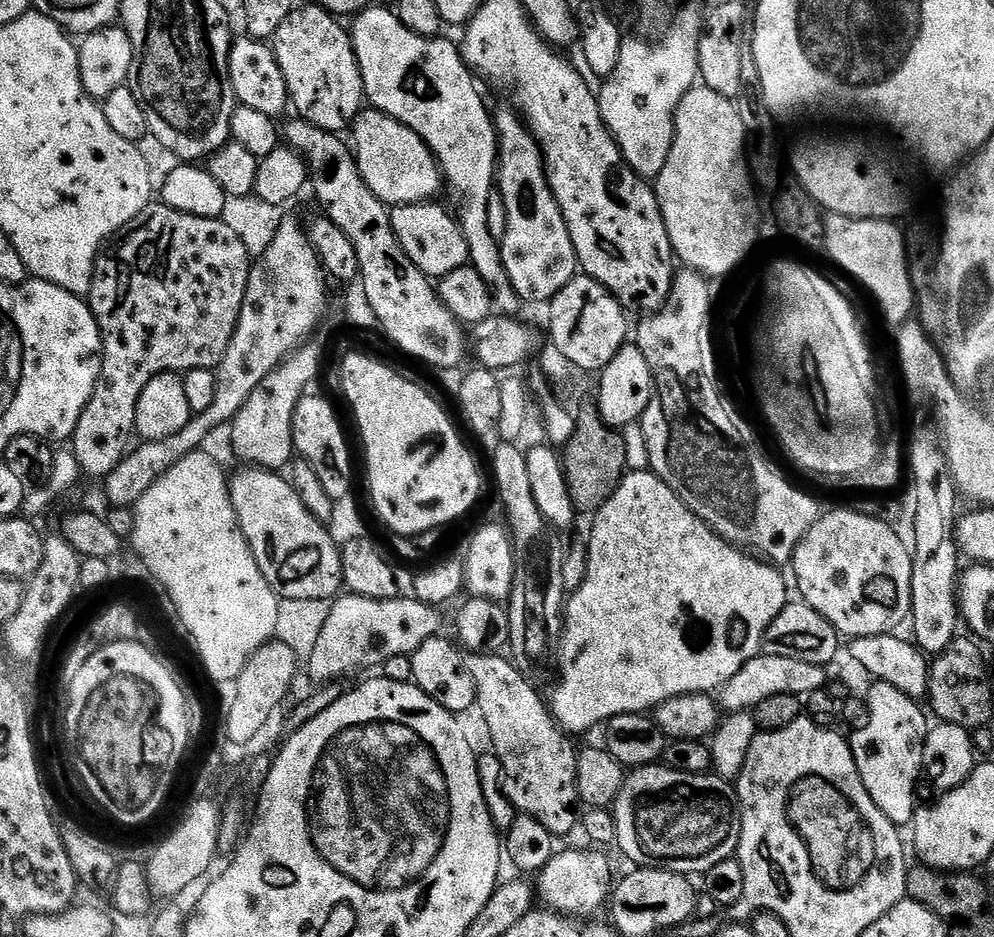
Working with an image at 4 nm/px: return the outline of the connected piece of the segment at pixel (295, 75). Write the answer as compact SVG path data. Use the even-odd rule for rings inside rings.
M314 2L293 8L286 22L278 26L274 51L286 78L291 107L295 115L327 132L343 133L360 115L366 104L364 83L358 58L352 49L347 27L325 8Z

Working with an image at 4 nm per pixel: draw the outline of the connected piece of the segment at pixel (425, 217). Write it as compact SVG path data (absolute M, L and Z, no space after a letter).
M436 202L422 204L401 204L391 209L392 229L402 246L402 250L429 278L439 278L458 270L469 263L466 238L459 223L447 207L439 208Z

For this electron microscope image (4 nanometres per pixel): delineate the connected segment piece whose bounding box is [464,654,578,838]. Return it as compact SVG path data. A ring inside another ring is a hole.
M468 654L464 664L470 678L474 678L476 704L492 739L491 751L502 762L506 798L510 798L519 815L542 822L553 838L568 836L575 828L577 831L578 748L572 745L573 737L556 723L545 697L543 700L536 693L535 686L507 655Z

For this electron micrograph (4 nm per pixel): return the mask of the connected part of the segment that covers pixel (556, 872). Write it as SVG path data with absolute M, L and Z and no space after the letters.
M576 848L570 849L569 852L557 851L538 874L539 899L541 896L551 911L573 918L592 918L603 904L605 907L609 903L610 893L614 887L612 864L604 857L607 855L603 851L588 851L592 852L579 852Z

